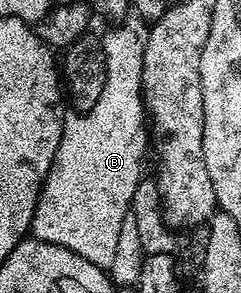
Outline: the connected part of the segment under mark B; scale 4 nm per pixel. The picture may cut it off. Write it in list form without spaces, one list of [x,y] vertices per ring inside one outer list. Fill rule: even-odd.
[[[134,18],[133,21],[120,22],[116,24],[119,26],[102,32],[100,38],[106,68],[103,92],[91,111],[82,114],[71,111],[66,114],[59,147],[56,148],[55,159],[41,185],[40,197],[30,225],[30,234],[34,240],[67,247],[106,271],[110,270],[113,263],[123,219],[131,211],[131,201],[141,181],[143,157],[147,139],[149,140],[141,92],[144,44],[149,29],[140,18]]]

